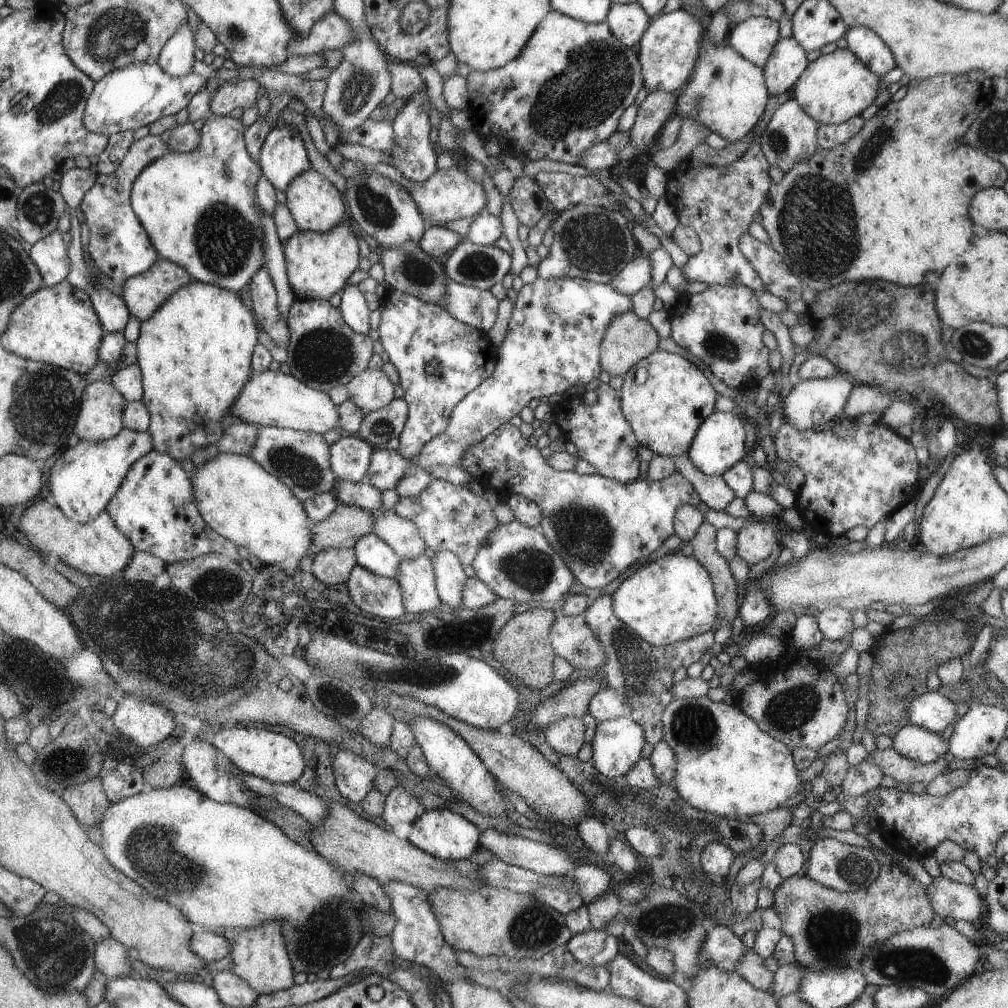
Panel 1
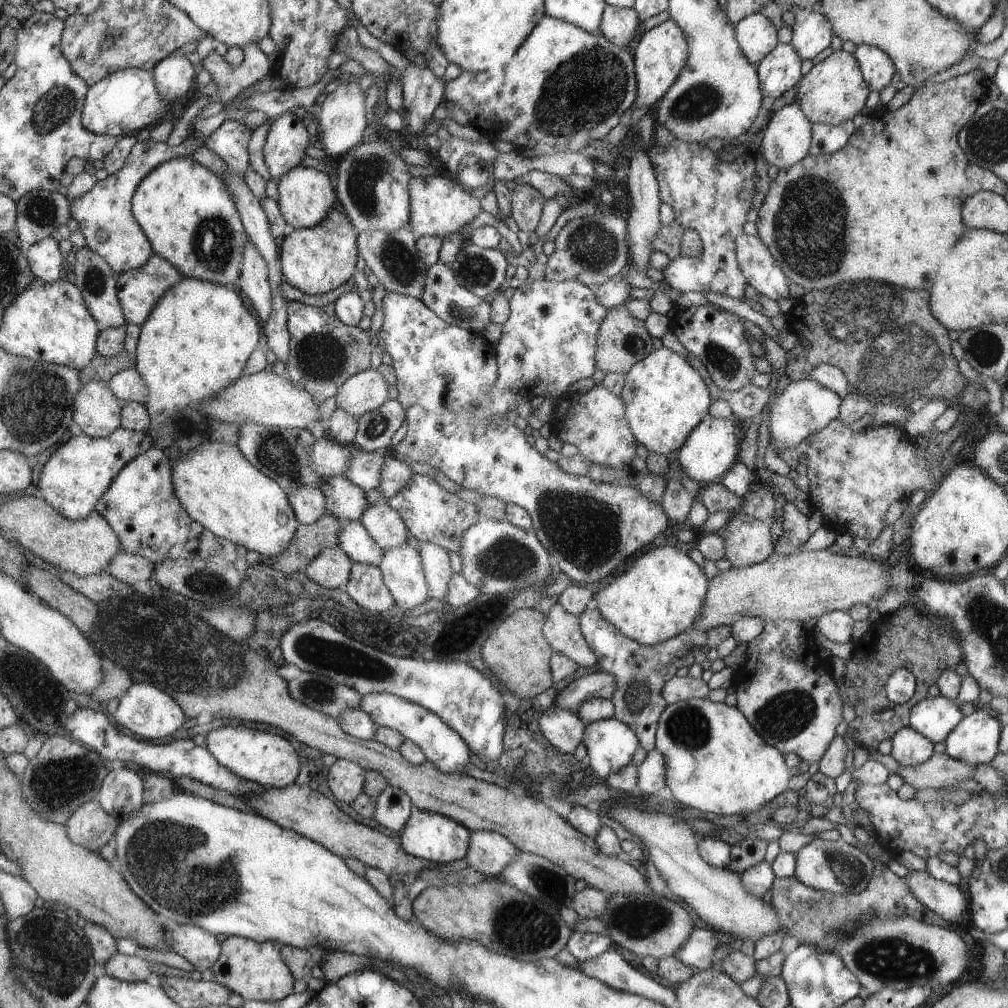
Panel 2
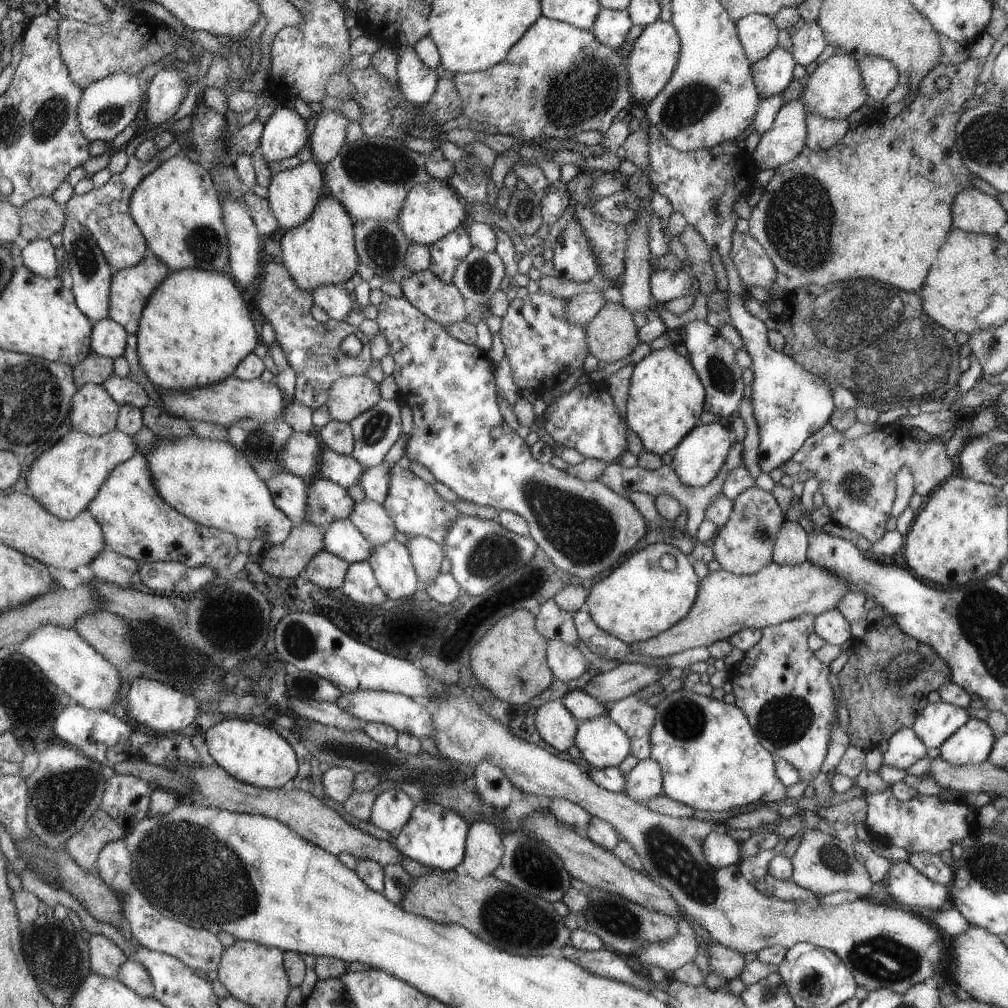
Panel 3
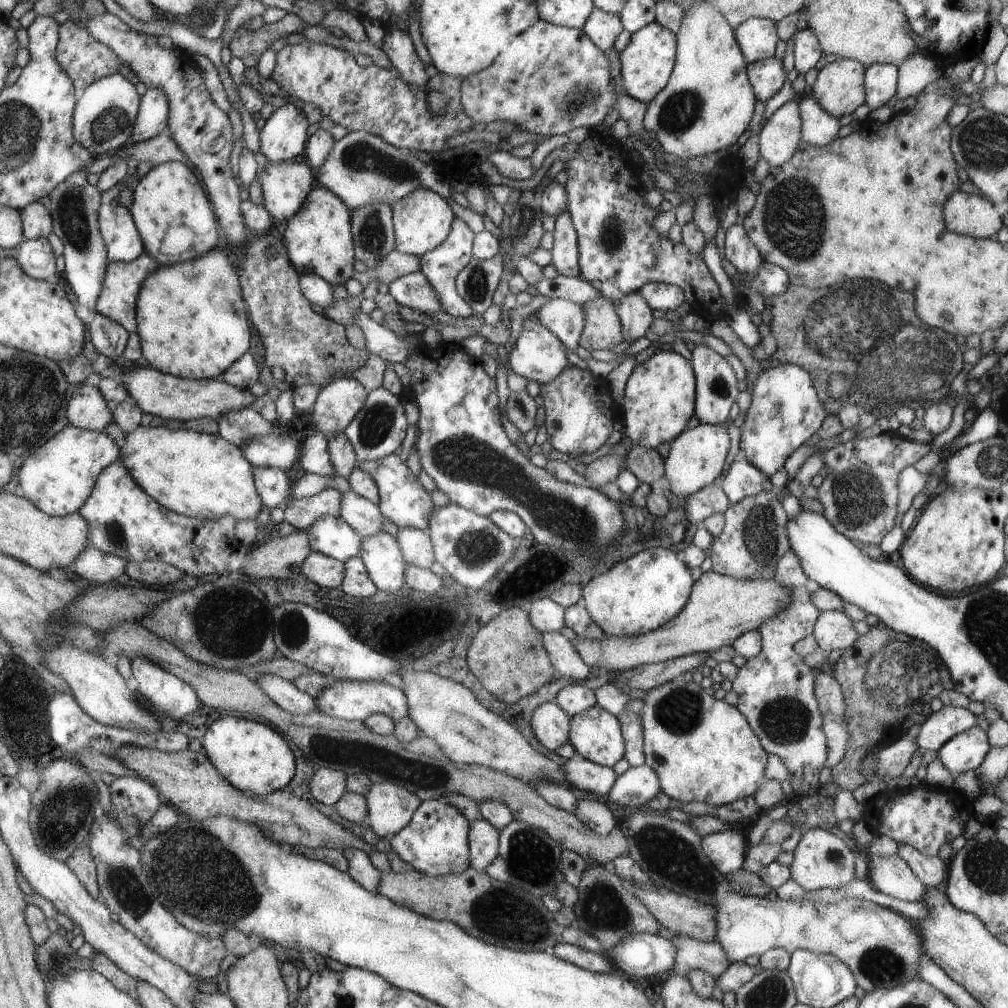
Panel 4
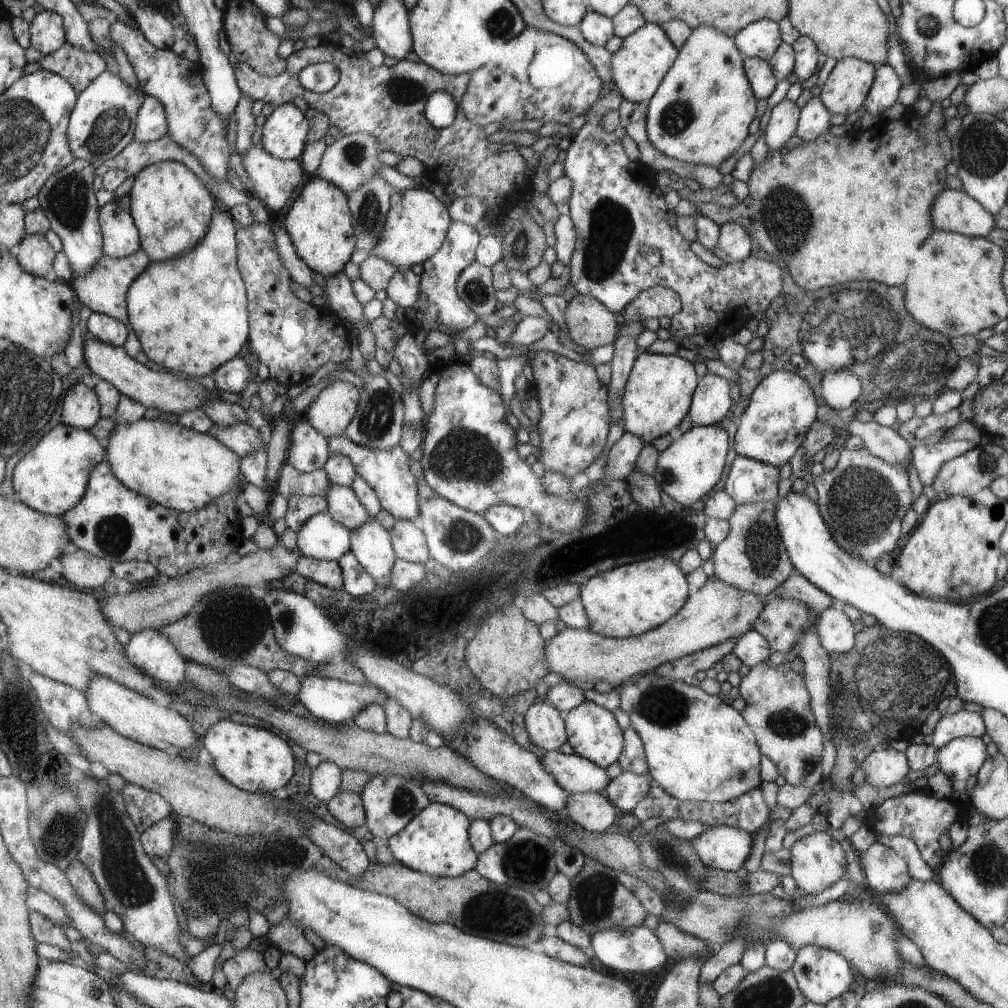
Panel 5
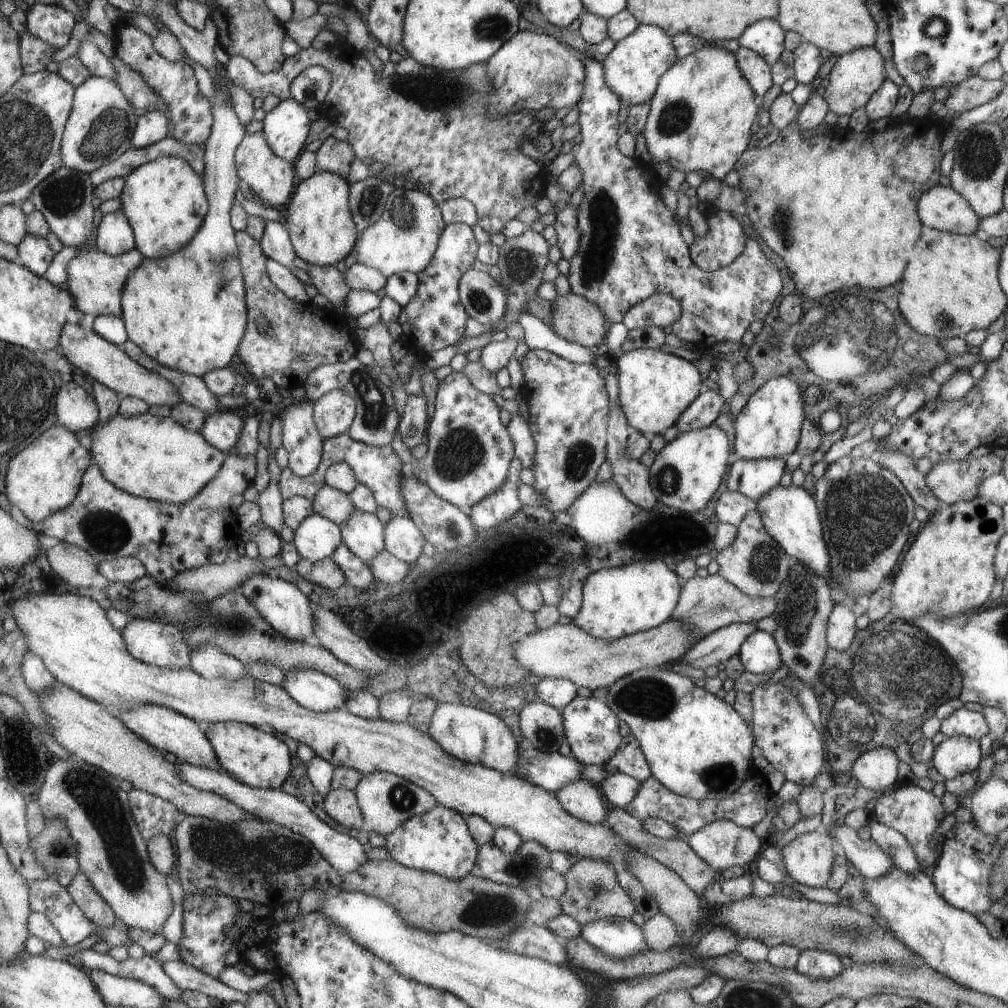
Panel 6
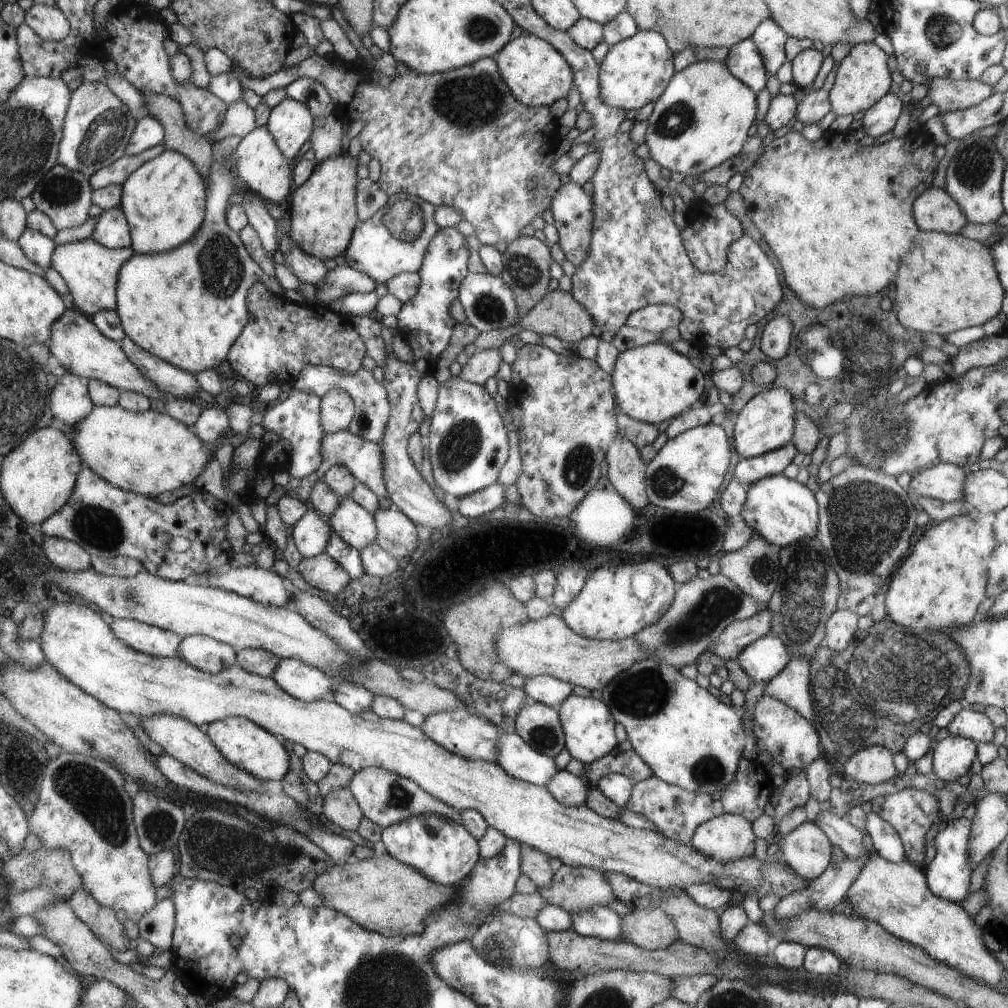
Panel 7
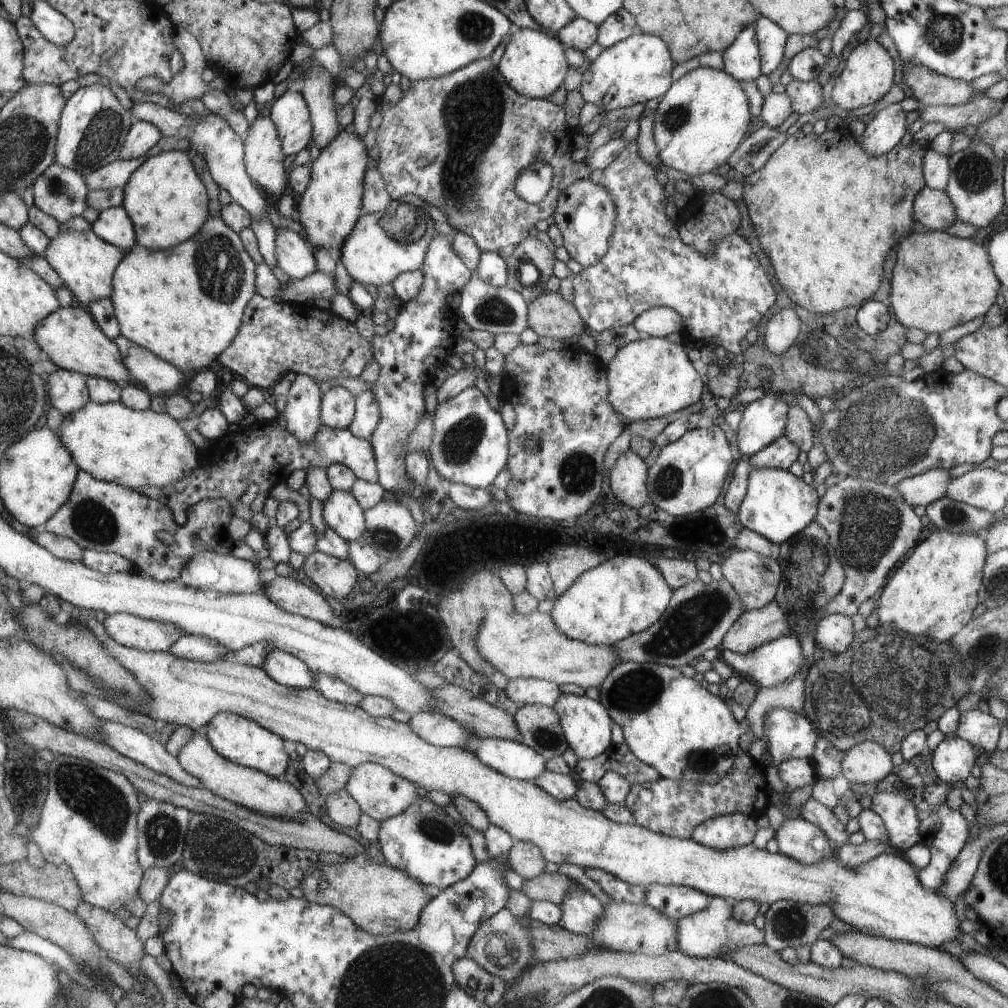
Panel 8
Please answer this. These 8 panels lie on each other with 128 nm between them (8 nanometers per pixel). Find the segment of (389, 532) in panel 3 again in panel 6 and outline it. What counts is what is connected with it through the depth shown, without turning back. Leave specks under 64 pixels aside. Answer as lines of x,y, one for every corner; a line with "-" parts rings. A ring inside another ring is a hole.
324,484
312,500
314,510
324,518
329,518
336,524
342,524
350,518
357,508
352,504
349,494
344,494
331,486

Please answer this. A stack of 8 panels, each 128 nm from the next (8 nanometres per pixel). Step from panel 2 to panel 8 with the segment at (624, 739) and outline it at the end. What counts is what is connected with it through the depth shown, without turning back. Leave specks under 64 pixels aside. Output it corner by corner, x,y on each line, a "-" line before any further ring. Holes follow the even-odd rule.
562,693
553,708
560,714
566,740
579,760
601,755
611,746
612,728
610,726
612,726
613,717
609,715
609,709
601,702
596,702
586,695
577,696
572,693

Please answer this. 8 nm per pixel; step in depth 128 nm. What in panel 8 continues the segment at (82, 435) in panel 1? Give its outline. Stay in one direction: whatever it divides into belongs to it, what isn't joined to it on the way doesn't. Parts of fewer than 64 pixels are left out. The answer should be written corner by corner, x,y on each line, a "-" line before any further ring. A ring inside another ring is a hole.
64,368
50,374
48,387
51,402
65,417
80,412
92,402
90,377
82,372

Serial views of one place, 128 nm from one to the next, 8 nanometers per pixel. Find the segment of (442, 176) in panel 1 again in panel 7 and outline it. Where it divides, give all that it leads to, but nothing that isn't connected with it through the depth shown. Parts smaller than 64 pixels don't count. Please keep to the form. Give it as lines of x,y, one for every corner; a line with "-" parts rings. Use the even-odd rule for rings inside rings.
404,194
389,196
388,202
353,232
352,242
344,252
346,265
384,284
403,272
419,272
429,245
441,230
436,212
437,207
422,200
422,197

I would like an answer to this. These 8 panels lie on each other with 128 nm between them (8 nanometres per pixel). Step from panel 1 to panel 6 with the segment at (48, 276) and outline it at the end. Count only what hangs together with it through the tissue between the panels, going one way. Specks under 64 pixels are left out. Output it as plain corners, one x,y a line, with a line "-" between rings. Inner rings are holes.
29,233
26,240
19,246
21,264
30,268
40,276
46,277
58,253
48,237

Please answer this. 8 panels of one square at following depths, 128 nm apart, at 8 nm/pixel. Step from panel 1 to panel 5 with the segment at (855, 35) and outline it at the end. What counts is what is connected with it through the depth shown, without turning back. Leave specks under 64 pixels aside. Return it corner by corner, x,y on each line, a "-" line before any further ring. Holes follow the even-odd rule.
888,63
876,68
874,84
871,88
868,99
865,101
864,110
872,115
884,112
888,106
892,106
898,97
898,90
901,90
898,74

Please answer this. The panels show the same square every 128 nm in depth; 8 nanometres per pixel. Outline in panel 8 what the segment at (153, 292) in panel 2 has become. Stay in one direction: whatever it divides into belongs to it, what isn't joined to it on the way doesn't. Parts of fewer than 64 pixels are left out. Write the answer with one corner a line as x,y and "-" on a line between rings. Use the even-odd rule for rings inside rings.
72,230
72,232
61,232
56,238
52,238
44,255
64,276
66,284
77,298
77,303
89,308
96,300
113,298
115,274
120,264
124,262
127,252
104,240
94,230
90,232

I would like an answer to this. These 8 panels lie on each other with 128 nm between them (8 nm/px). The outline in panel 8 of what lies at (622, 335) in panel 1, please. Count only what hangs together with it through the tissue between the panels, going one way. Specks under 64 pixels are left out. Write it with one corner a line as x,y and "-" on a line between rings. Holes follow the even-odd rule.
546,291
529,303
527,327
538,336
574,344
584,330
584,321
573,301
559,292

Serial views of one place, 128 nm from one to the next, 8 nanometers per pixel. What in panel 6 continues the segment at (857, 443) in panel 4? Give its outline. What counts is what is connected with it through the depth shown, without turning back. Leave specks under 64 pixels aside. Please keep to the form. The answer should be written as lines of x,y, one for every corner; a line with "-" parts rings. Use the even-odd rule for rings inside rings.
850,455
828,465
824,476
816,482
814,496
817,497
817,507
821,511
821,525
832,561
833,572
829,583
832,585
833,602
837,605
844,600
854,602
858,596
868,598
880,588
880,582
885,582
888,572
891,574
900,552
908,542
908,524
914,520
916,501
890,469
876,464
870,457
855,459

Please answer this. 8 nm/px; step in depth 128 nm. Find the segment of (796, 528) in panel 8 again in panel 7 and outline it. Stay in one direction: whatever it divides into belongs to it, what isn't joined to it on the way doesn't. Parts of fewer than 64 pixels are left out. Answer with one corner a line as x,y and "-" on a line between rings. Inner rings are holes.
784,474
768,476
747,488
747,499
740,519
750,529
770,541
770,544
784,549
803,538
817,536
820,526
820,505
816,504
816,499
814,494
804,484
798,484
796,479
786,478

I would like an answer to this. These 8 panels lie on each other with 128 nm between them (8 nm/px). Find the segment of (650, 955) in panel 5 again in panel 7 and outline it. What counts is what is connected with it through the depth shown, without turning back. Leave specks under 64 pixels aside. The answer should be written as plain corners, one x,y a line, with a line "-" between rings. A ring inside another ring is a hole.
609,906
584,908
578,914
572,914
573,929
582,936
596,937
600,940
618,940
622,938
622,915

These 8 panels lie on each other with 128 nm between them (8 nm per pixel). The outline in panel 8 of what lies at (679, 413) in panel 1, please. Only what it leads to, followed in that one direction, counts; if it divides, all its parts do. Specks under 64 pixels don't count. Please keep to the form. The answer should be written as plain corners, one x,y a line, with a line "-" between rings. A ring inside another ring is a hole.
644,336
618,349
606,365
609,377
609,401
628,422
662,418
688,408
701,400
704,380
688,360
678,343
666,337

